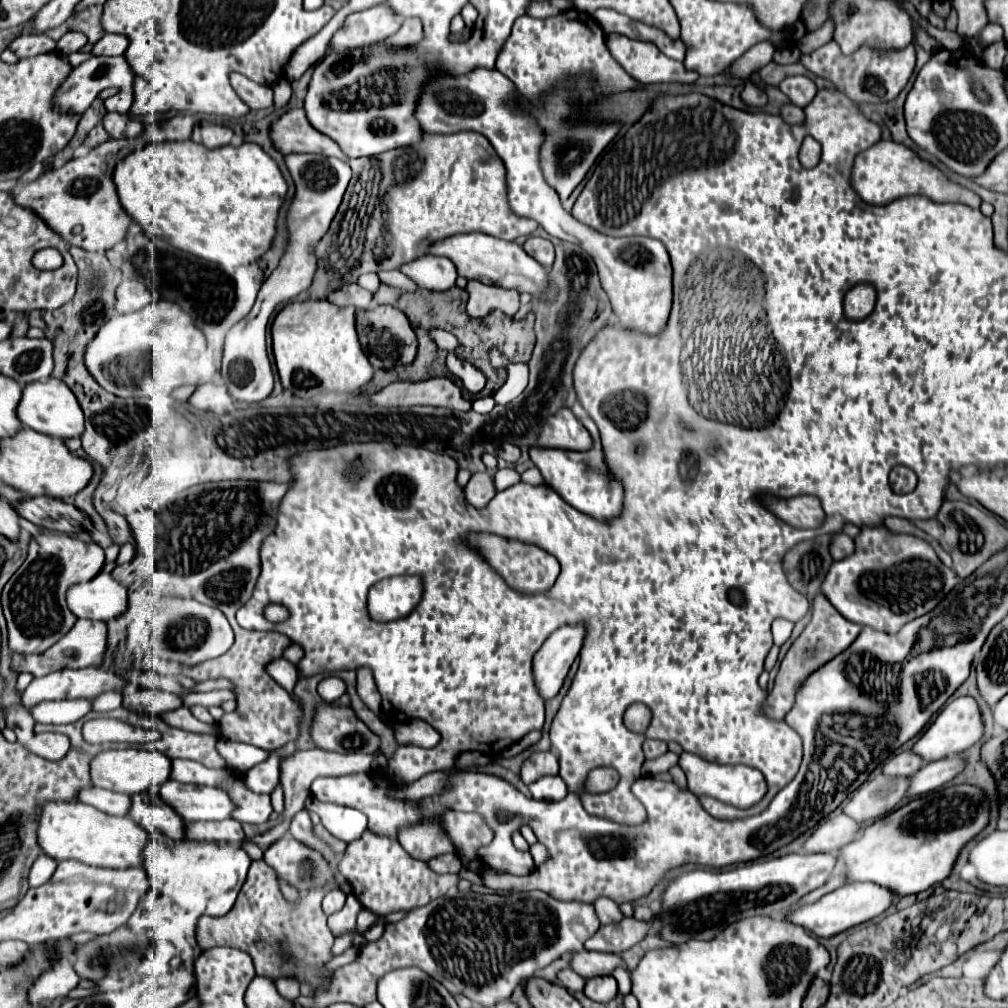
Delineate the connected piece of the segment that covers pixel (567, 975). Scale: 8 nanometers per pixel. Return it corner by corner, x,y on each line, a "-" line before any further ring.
572,969
560,971
560,973
558,973
558,979
560,979
560,983
562,983
570,993
572,993
572,991
582,991
584,985
586,985
586,979
584,979
582,975
578,975
576,971
572,971

